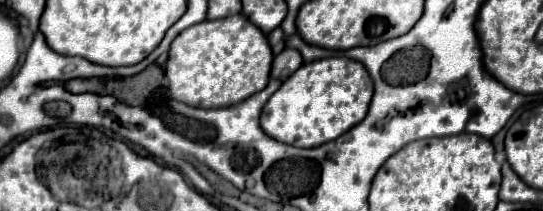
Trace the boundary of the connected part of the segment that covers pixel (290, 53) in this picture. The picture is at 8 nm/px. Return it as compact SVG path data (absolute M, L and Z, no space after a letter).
M283 49L275 59L273 59L273 65L271 65L271 77L273 79L279 79L279 81L285 81L291 73L295 73L295 69L299 69L303 63L299 51L295 49Z

